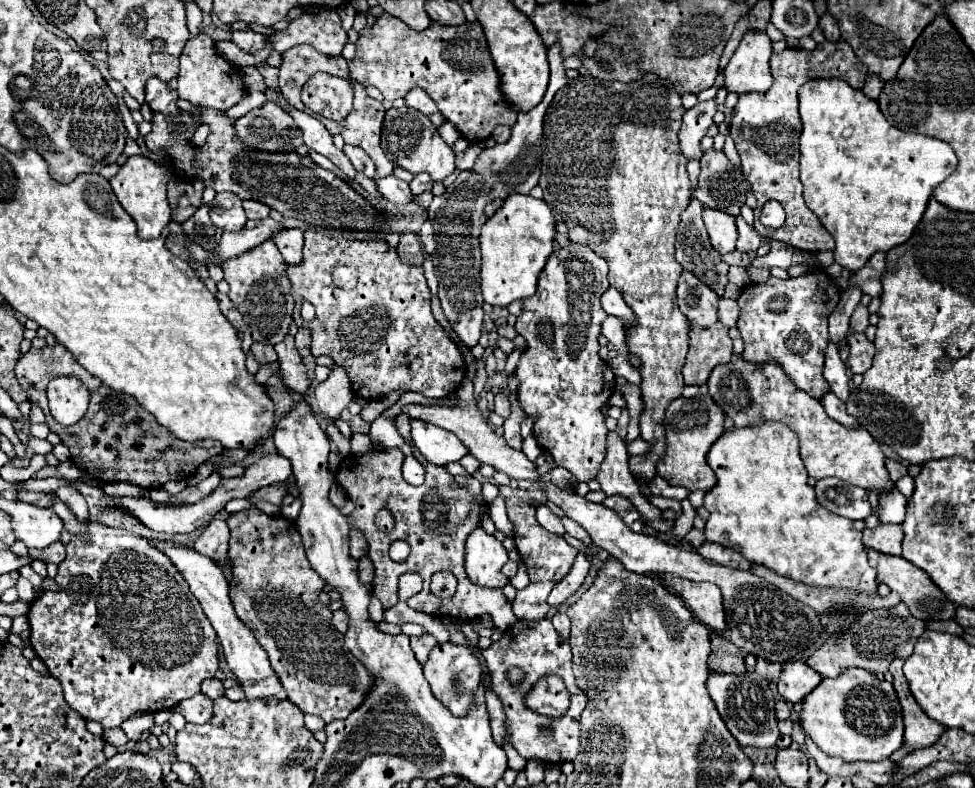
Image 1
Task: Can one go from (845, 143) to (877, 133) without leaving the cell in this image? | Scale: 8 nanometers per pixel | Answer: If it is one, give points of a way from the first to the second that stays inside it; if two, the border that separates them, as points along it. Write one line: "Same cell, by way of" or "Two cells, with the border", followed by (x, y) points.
Same cell, by way of (861, 137)

